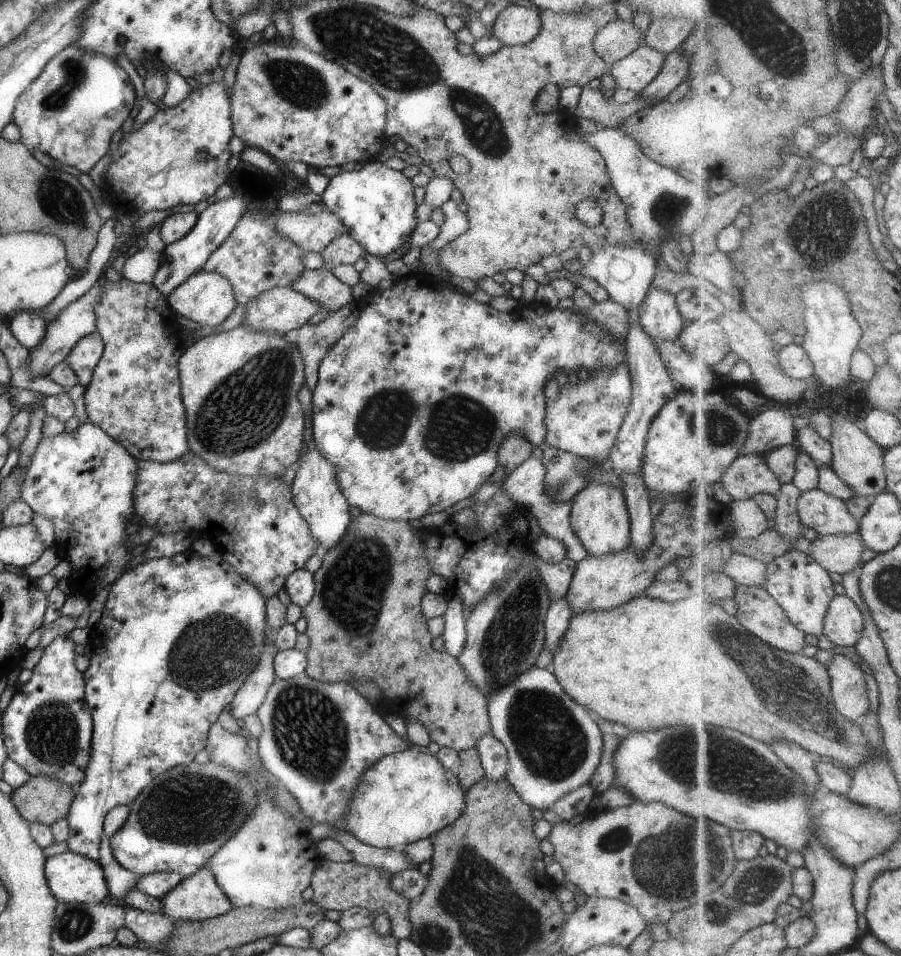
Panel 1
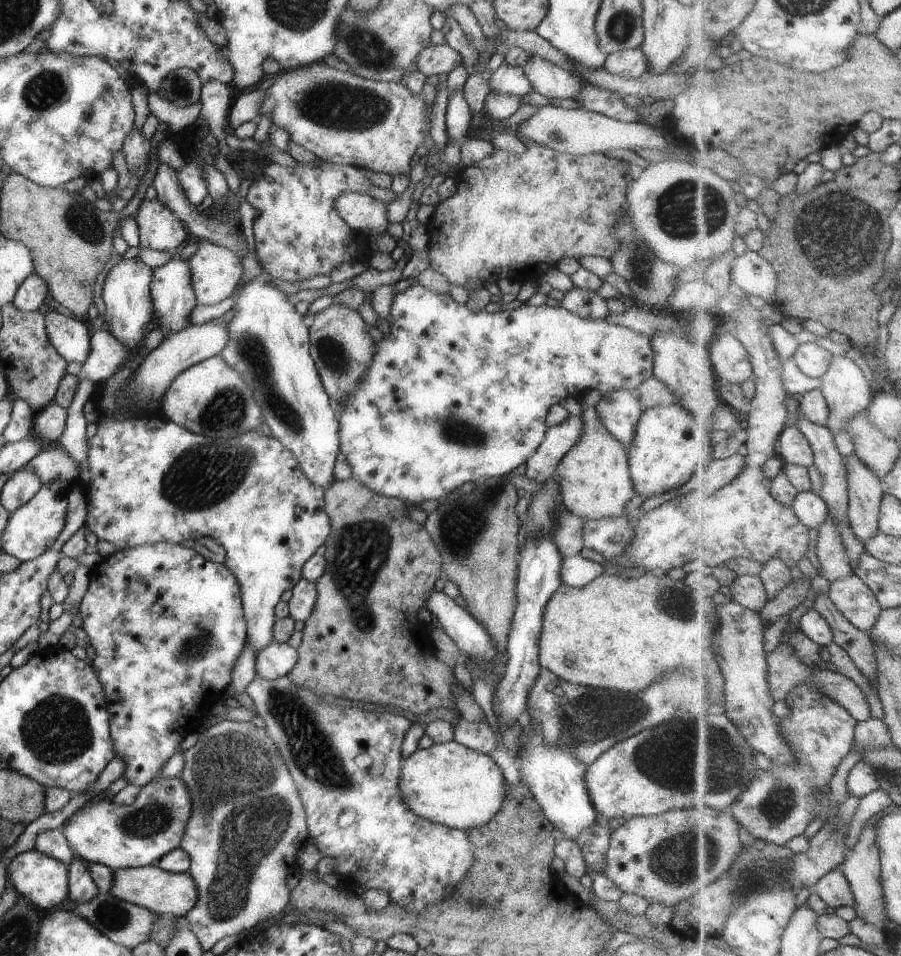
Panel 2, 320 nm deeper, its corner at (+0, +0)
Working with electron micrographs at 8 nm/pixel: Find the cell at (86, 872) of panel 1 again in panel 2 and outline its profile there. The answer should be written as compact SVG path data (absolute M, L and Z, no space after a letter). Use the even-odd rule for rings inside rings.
M31 849L16 854L7 861L7 876L11 880L12 888L17 894L24 896L32 902L33 906L43 910L51 910L62 901L67 901L68 866L61 861L40 853L37 849Z

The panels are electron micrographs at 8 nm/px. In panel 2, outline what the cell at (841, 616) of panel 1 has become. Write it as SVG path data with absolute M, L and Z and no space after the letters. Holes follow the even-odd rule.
M855 574L831 583L830 590L826 597L829 597L837 605L837 608L843 613L843 616L845 616L855 628L865 631L866 633L869 633L877 624L883 610L873 590Z

